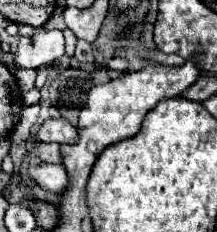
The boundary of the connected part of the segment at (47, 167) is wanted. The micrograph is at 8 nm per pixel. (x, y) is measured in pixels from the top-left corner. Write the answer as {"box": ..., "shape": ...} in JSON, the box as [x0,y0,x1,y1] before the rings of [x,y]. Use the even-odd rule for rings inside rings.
{"box":[27,163,67,193],"shape":[[[39,163],[35,167],[29,167],[27,175],[31,181],[35,181],[41,189],[53,191],[53,193],[63,193],[67,187],[67,171],[63,165],[53,165],[53,163]]]}

